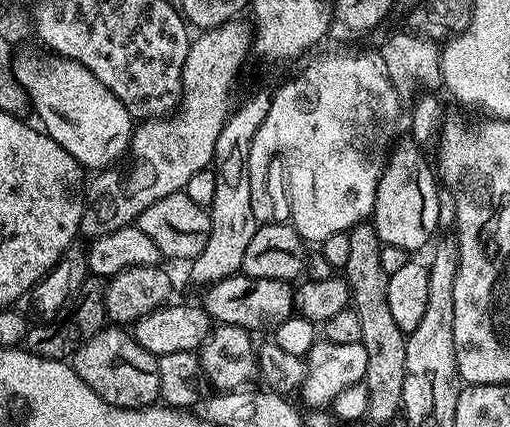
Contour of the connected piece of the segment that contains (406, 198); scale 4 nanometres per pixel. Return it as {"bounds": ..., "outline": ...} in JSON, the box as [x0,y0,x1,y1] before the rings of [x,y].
{"bounds":[372,140,440,254],"outline":[[[406,140],[395,143],[389,153],[382,177],[376,186],[376,202],[372,223],[383,245],[402,247],[407,254],[425,246],[439,231],[437,224],[440,184],[435,169],[426,161],[426,156]]]}

